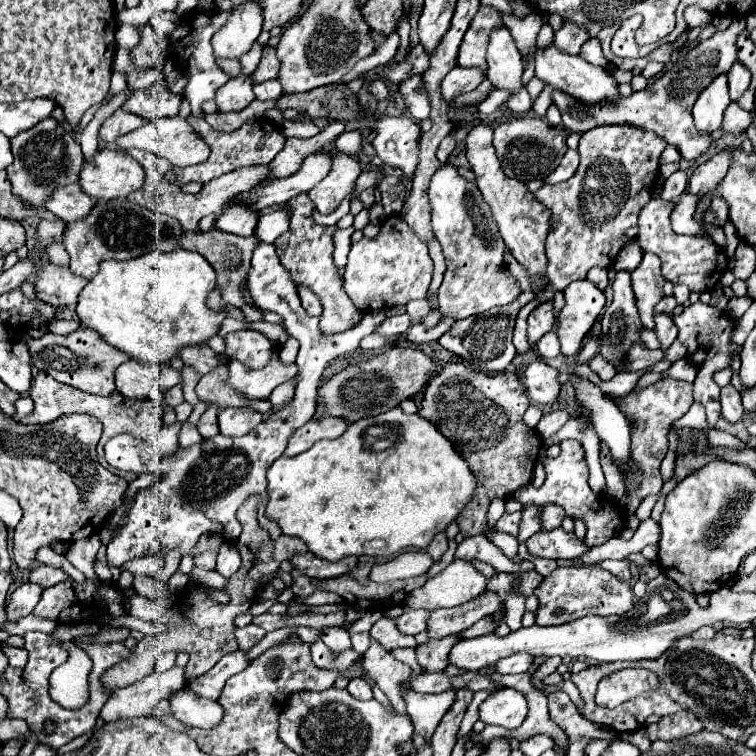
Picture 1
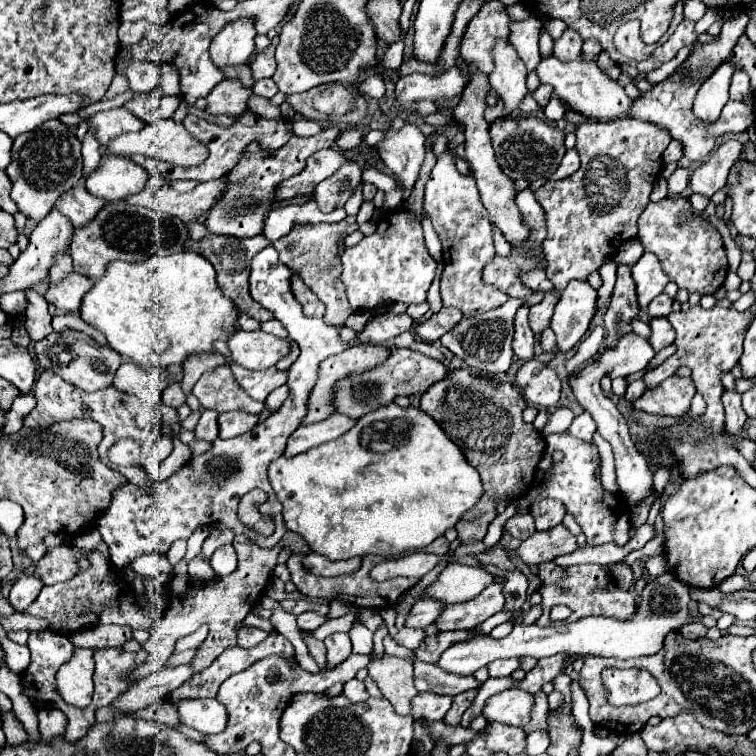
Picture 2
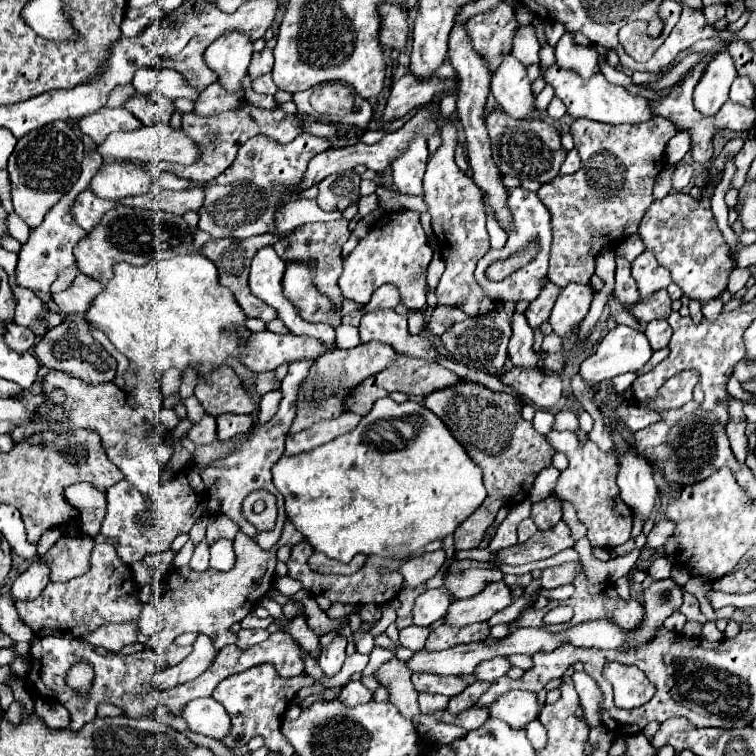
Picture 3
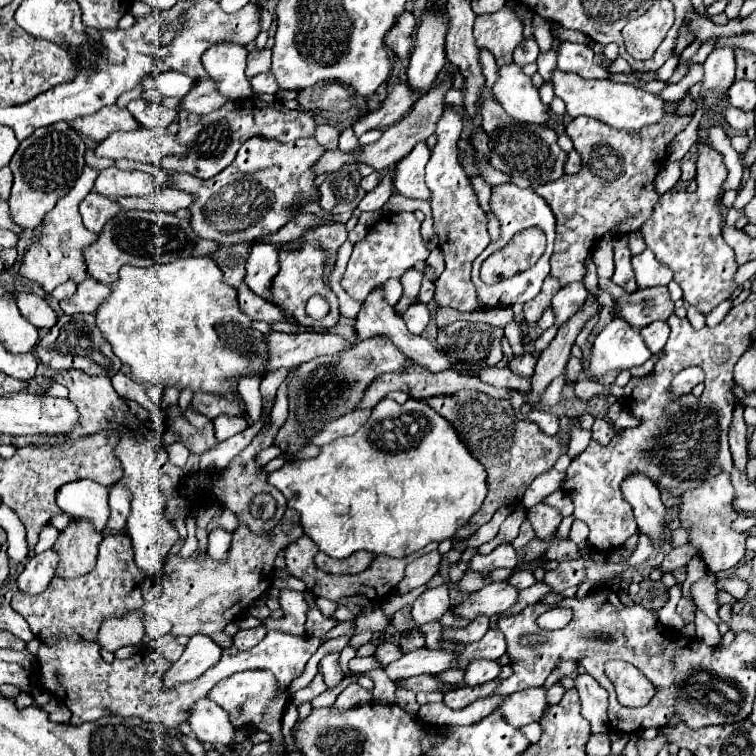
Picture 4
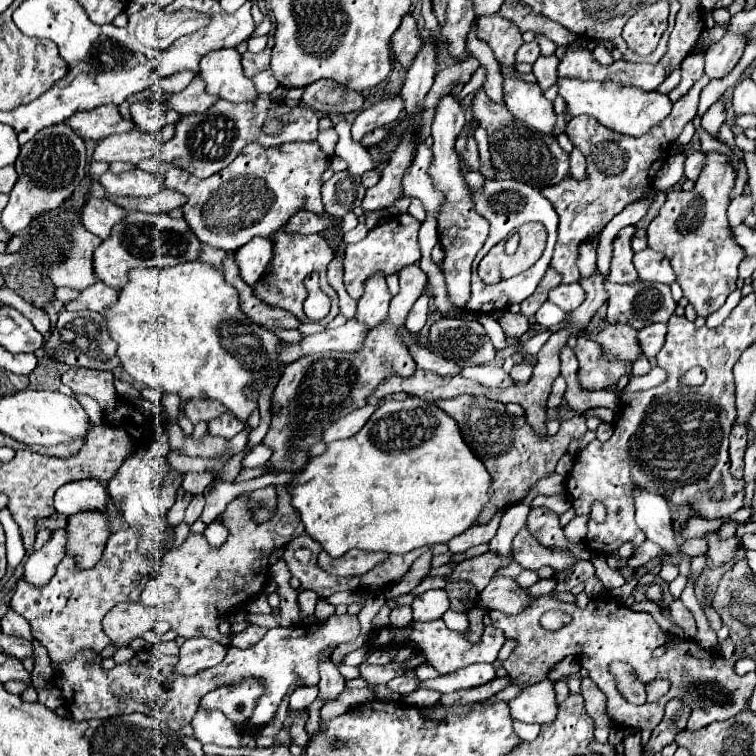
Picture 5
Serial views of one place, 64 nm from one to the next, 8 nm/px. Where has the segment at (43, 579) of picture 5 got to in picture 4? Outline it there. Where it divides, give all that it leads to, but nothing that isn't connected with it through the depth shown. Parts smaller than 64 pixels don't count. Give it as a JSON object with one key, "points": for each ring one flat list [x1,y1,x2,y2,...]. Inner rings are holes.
{"points":[[52,548,42,554,36,554,34,558,28,560,24,572,18,576,18,580,16,580,18,590,28,596,44,592,44,588,54,578,56,566,58,566,58,554]]}

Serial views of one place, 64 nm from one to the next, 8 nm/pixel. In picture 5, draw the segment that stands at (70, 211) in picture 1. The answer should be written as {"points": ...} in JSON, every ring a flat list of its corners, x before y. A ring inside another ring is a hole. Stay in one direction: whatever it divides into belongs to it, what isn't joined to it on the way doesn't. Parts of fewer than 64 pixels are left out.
{"points":[[90,196,82,208,82,222,84,222,86,230,100,236,102,240,106,240,110,236,112,226,118,224,124,216,126,216,126,212,120,206,112,204,108,198]]}

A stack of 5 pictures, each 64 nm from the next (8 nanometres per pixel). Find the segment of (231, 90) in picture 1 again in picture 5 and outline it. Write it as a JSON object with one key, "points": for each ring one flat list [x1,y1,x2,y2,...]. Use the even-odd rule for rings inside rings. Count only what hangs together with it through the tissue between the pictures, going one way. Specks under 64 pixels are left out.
{"points":[[194,76,190,86,184,88,182,92,168,94,168,106,178,114,206,112,212,104,216,104,216,96,206,92,204,80,200,80,200,76]]}

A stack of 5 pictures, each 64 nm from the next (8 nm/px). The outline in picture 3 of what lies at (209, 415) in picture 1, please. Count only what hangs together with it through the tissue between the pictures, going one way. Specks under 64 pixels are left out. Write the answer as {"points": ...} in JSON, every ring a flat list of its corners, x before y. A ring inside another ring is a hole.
{"points":[[204,414,204,418,190,428,188,440,192,440,196,446,214,442,216,440,216,418]]}

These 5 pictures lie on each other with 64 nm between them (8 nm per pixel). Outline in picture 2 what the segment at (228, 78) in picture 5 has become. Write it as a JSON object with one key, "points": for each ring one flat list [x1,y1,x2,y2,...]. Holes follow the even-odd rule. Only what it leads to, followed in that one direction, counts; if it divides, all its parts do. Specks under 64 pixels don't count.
{"points":[[240,18,236,22,226,24,210,44,210,58,212,62,222,66,238,66,246,64,254,50,254,36,256,28,252,26,252,18]]}

